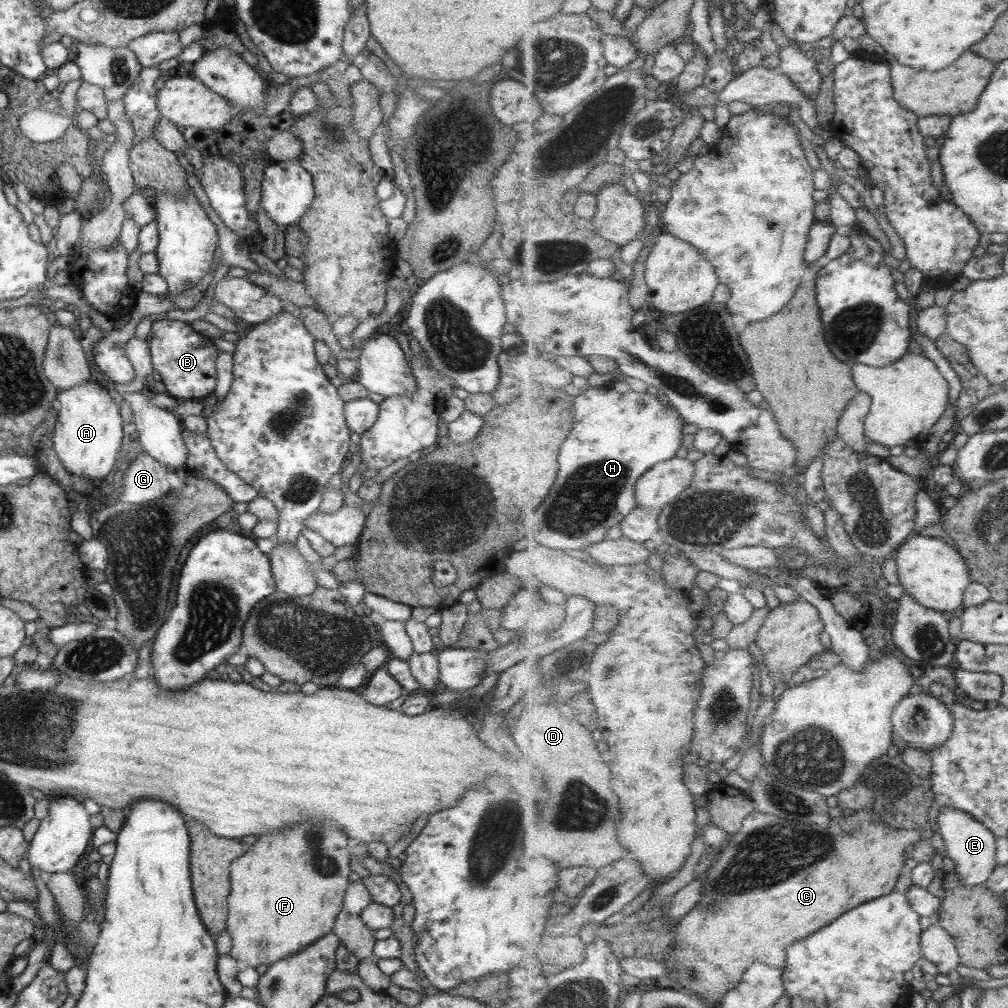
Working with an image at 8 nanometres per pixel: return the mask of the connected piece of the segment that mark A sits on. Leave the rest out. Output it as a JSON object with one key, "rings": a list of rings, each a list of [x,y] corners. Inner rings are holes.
{"rings":[[[91,381],[57,390],[56,401],[60,409],[51,442],[63,468],[84,479],[106,482],[116,468],[116,457],[123,438],[118,404],[115,404],[104,387]]]}

